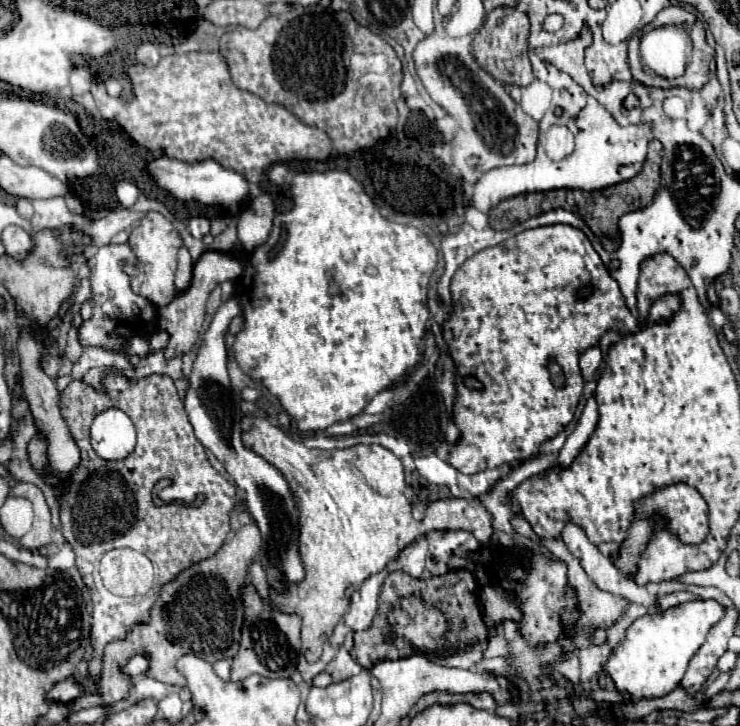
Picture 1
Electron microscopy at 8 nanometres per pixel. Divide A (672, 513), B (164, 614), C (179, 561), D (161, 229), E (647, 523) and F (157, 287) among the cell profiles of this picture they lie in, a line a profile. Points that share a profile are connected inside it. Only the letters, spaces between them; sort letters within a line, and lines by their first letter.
A E
B
C
D F

